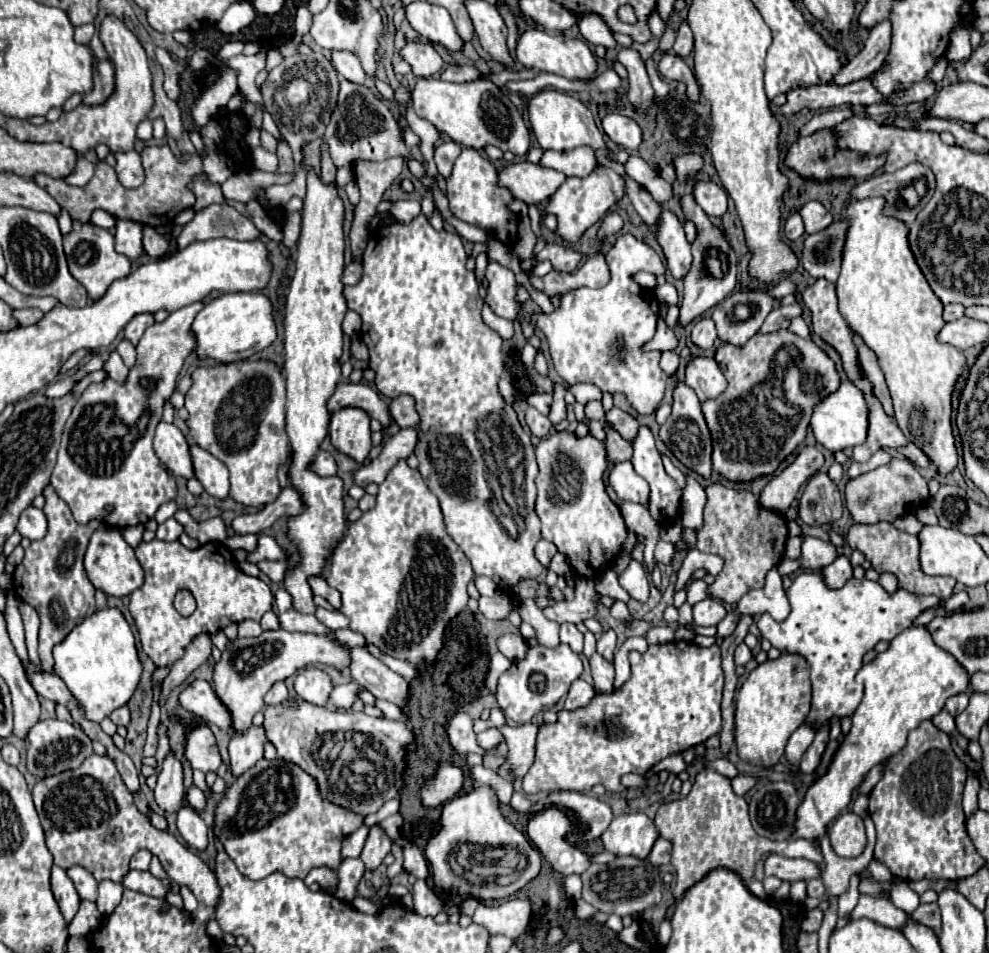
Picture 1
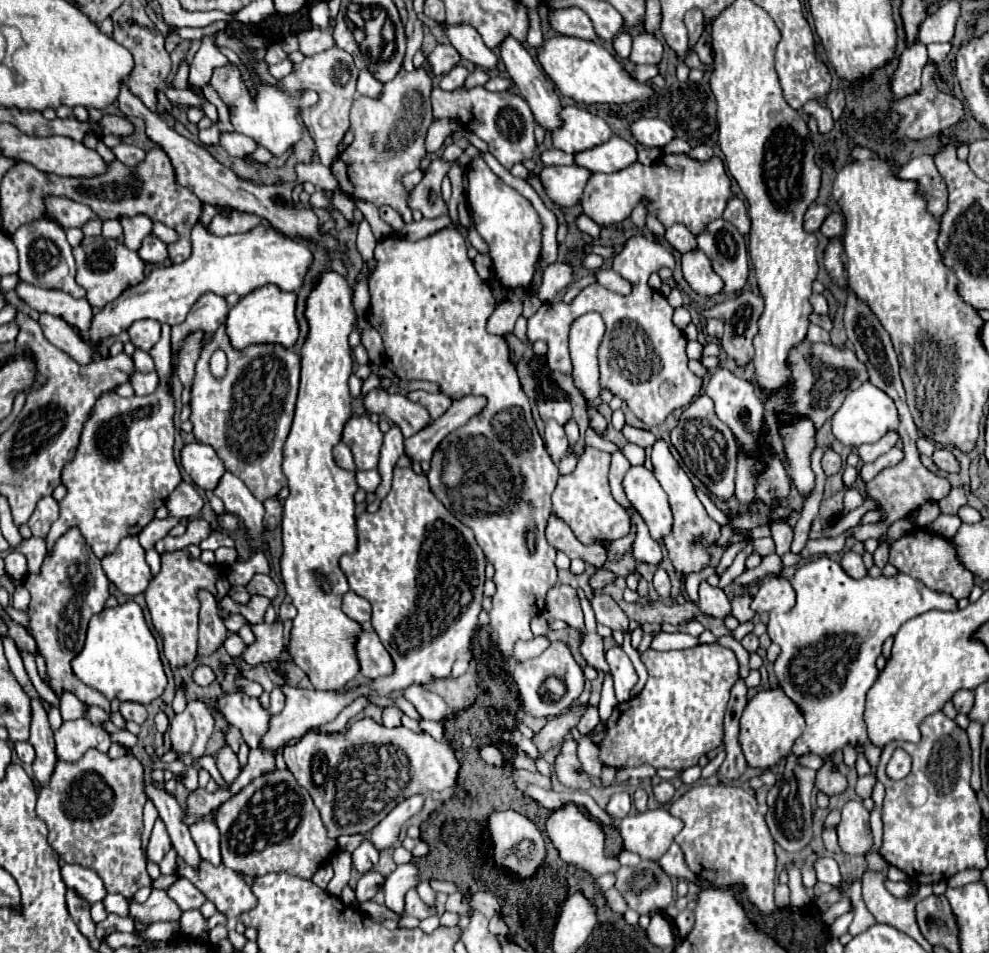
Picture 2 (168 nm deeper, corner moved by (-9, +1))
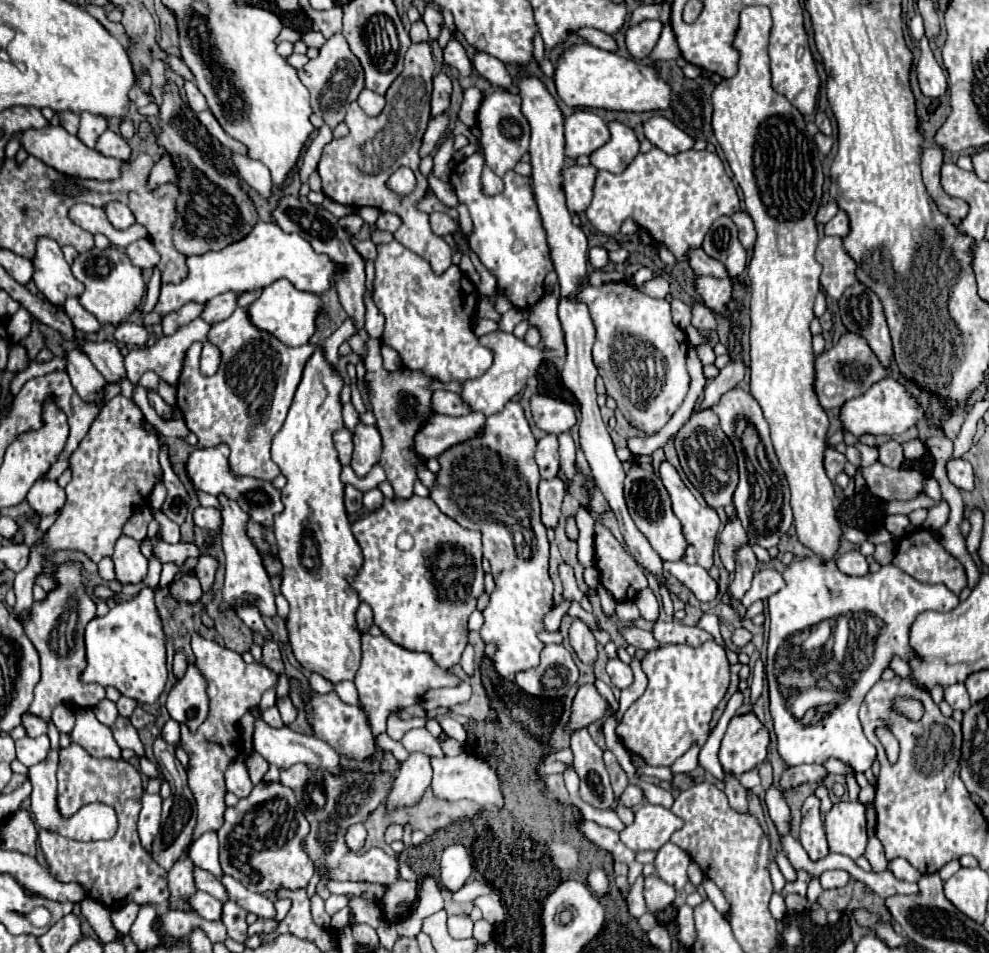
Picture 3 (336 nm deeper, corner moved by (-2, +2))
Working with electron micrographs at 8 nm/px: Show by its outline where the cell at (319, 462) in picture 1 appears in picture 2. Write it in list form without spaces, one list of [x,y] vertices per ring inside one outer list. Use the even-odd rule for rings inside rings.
[[[339,443],[339,445],[337,445],[335,459],[337,459],[337,465],[339,465],[339,467],[343,467],[343,469],[347,469],[347,471],[355,471],[355,463],[353,463],[351,449],[349,449],[345,443]]]

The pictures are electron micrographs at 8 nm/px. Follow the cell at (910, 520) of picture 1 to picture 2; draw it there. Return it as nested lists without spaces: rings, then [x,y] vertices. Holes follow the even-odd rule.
[[[939,515],[933,525],[929,527],[931,533],[937,533],[941,537],[947,537],[951,539],[953,533],[957,533],[957,529],[961,527],[961,519],[957,515]]]

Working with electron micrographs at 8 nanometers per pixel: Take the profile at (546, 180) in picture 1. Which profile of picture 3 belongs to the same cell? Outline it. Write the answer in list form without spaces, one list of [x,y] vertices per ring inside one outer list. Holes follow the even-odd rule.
[[[570,166],[562,170],[562,192],[570,212],[584,212],[592,200],[592,184],[596,176],[594,166]]]

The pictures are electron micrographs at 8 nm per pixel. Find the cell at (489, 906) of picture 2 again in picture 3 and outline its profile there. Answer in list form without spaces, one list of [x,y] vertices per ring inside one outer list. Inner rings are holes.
[[[488,894],[488,896],[478,896],[474,902],[474,906],[478,906],[484,914],[484,918],[490,924],[500,924],[504,920],[504,906],[500,902],[498,894]]]

